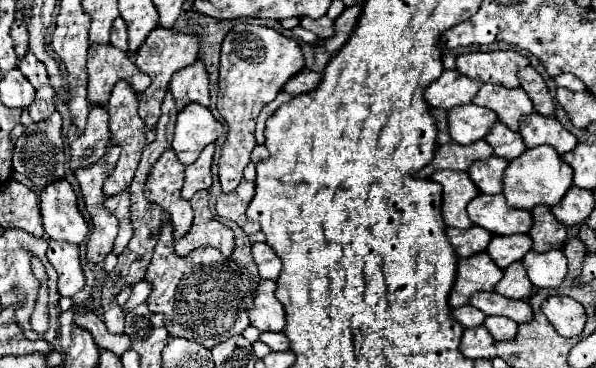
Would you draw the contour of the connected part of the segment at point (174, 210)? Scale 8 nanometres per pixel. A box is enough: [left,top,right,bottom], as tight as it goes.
[145,146,193,240]

